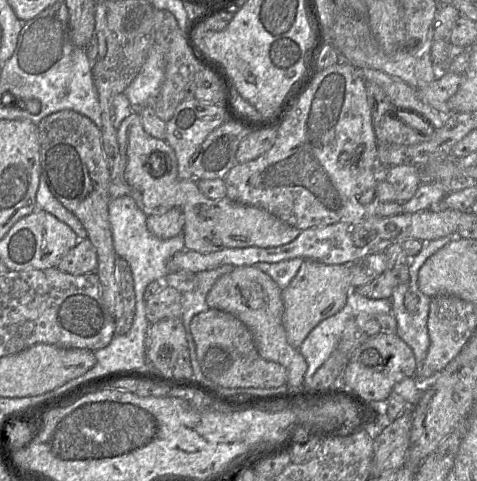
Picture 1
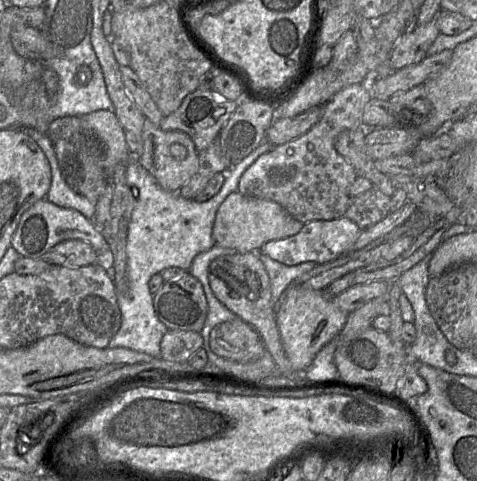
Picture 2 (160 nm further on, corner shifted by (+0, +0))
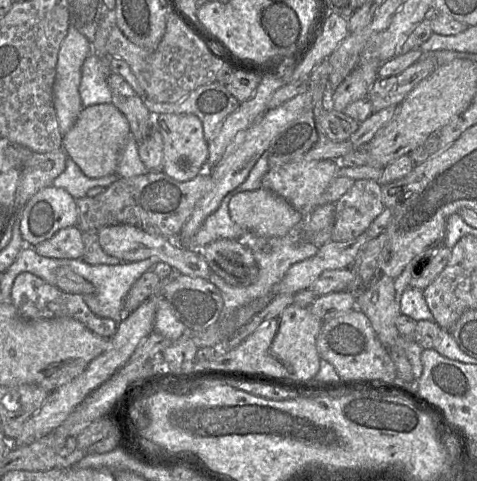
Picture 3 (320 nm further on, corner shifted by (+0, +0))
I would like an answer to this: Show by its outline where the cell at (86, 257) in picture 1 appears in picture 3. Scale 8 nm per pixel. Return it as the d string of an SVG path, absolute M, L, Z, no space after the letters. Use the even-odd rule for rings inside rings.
M76 225L60 229L34 249L39 255L47 258L82 259L84 255L82 234Z

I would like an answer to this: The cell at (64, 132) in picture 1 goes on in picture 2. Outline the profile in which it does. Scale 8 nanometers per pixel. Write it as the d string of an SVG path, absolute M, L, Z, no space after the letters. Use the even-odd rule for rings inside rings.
M81 116L56 118L49 124L45 133L52 142L61 179L76 193L86 197L95 205L109 183L101 141L86 126Z

